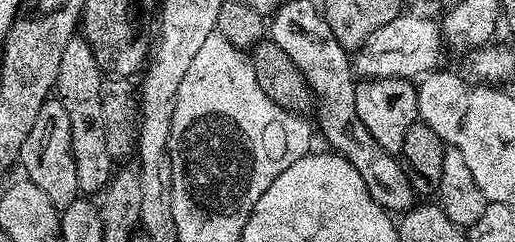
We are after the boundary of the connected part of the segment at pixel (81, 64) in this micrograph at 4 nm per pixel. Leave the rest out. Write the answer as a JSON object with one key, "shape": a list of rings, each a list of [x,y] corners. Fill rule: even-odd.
{"shape":[[[82,36],[72,37],[65,47],[65,55],[61,55],[61,71],[57,71],[55,89],[58,101],[63,104],[65,111],[69,111],[71,154],[77,167],[79,192],[83,195],[102,194],[113,176],[113,159],[109,155],[109,146],[105,144],[105,111],[101,111],[101,87],[104,80],[105,74],[99,68],[91,44]]]}

